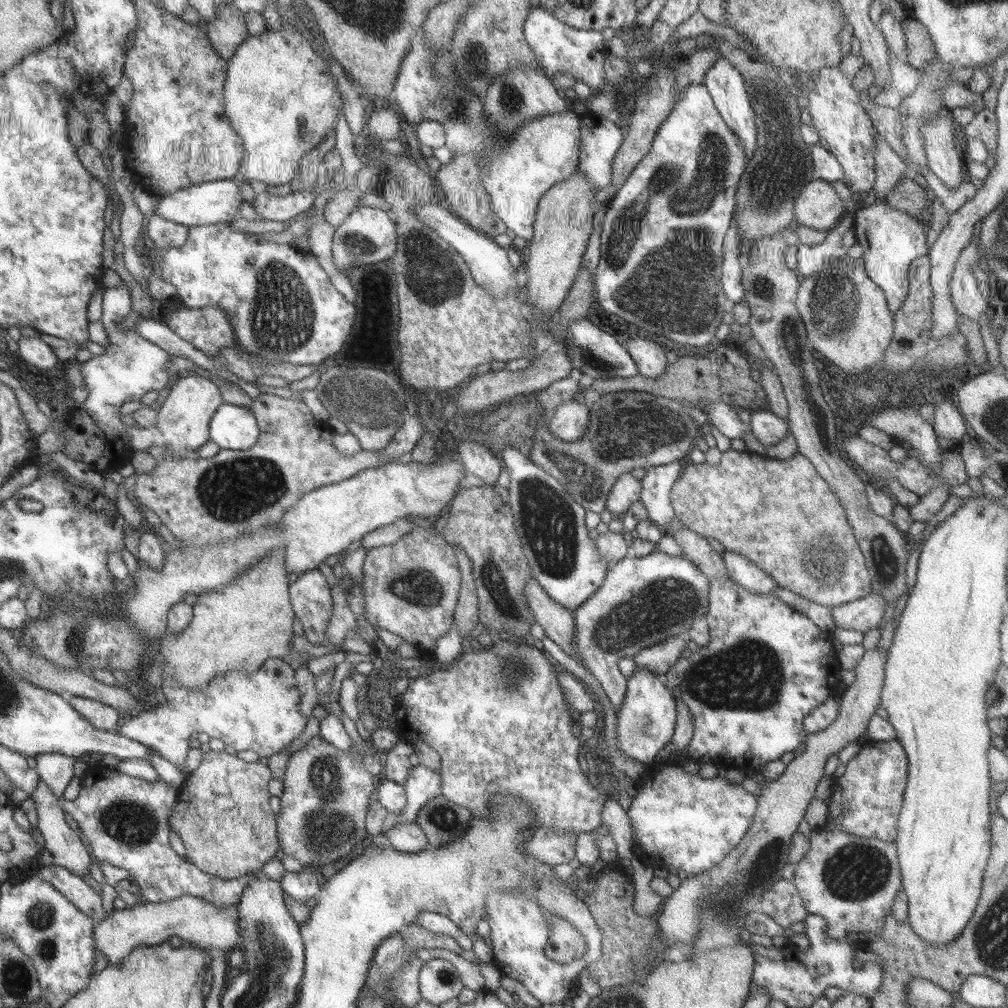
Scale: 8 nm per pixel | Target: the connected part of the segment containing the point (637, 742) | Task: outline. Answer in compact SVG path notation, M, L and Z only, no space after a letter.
M635 668L633 676L627 678L625 700L615 716L617 716L615 738L621 754L649 766L653 764L655 754L673 738L675 722L677 722L677 702L671 690L665 686L663 676L657 676L655 672L643 668L639 670Z

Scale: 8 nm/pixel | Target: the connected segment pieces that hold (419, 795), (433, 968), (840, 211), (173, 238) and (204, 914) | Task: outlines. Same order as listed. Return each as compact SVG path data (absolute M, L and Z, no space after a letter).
M413 766L403 788L405 788L407 806L403 814L391 816L389 826L401 824L401 822L415 822L419 808L441 794L441 774L427 766Z
M433 958L423 964L417 976L417 990L421 998L433 1006L439 1006L451 998L457 998L463 984L455 966L449 960Z
M811 180L795 198L793 214L799 226L807 226L813 230L833 230L839 220L849 214L847 204L837 198L833 184L825 180Z
M151 216L145 226L147 238L153 242L155 250L165 248L181 248L189 238L189 228L171 220L165 220L163 216Z
M181 896L177 900L169 900L163 904L145 902L145 904L137 904L135 908L115 906L111 916L103 918L93 928L95 950L99 950L103 966L121 962L123 958L127 958L133 952L133 948L163 944L167 942L169 936L179 936L183 942L191 946L223 954L229 948L235 948L241 944L235 906L215 910L211 904L195 900L191 896Z

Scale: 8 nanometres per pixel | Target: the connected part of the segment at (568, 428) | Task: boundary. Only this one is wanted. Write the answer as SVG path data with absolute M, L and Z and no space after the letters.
M565 400L555 408L553 416L547 422L547 428L553 438L563 442L575 442L581 440L583 434L587 432L589 416L591 410L587 410L587 406L575 400Z

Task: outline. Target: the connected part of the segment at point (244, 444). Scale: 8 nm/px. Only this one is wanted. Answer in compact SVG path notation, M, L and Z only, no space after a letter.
M223 404L209 424L211 442L221 450L249 450L259 442L259 420L247 408Z

